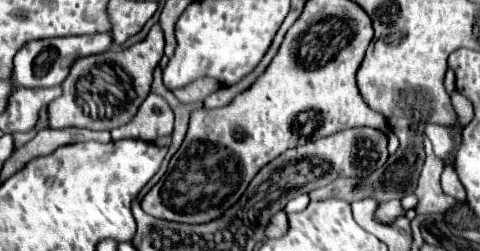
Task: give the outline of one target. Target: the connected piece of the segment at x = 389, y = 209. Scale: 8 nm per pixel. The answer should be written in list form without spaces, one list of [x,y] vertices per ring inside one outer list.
[[[399,200],[381,202],[381,204],[377,206],[377,212],[375,212],[375,218],[379,220],[379,224],[385,224],[385,226],[393,226],[393,222],[395,222],[399,216],[405,216],[405,208],[401,206]]]

